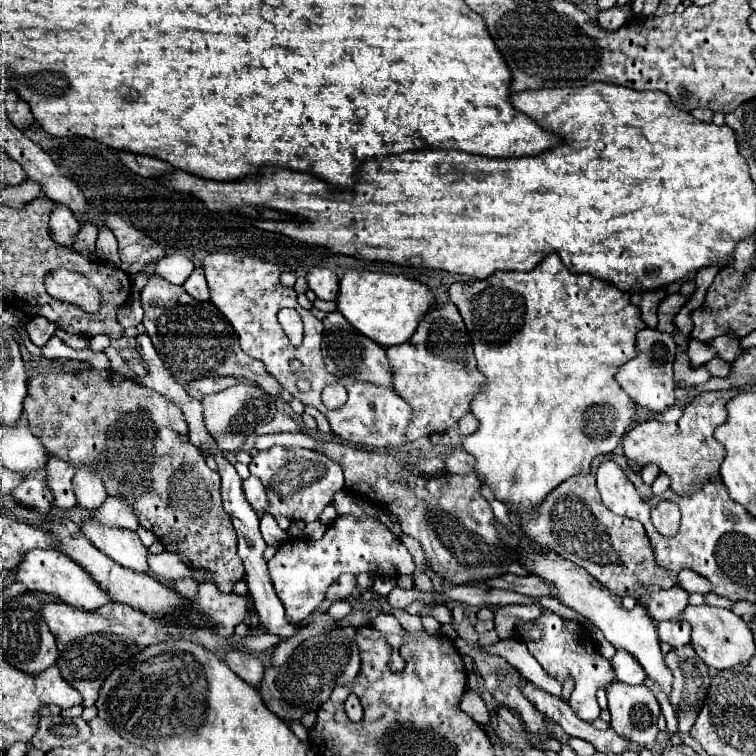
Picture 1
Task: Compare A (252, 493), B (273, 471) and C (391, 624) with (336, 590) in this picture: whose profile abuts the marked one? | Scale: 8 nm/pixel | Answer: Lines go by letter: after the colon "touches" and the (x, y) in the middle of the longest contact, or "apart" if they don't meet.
A: apart
B: apart
C: apart

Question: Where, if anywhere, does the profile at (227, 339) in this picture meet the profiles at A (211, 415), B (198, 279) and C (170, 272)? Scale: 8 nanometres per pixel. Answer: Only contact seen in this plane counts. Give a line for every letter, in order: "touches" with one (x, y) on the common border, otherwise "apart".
A: touches (260, 386)
B: touches (192, 296)
C: touches (164, 278)

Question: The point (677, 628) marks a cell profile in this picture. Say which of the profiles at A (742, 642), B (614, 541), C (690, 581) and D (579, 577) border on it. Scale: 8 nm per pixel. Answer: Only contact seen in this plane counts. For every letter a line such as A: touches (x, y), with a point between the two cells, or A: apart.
A: touches (690, 627)
B: apart
C: apart
D: touches (658, 635)

